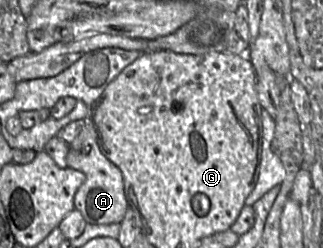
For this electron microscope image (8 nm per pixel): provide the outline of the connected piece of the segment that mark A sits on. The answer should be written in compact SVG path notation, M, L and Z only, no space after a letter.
M89 136L89 138L84 138L75 149L69 147L66 163L67 167L85 175L85 181L74 195L74 209L82 214L86 223L93 225L121 223L128 208L122 173L103 155L97 140Z

